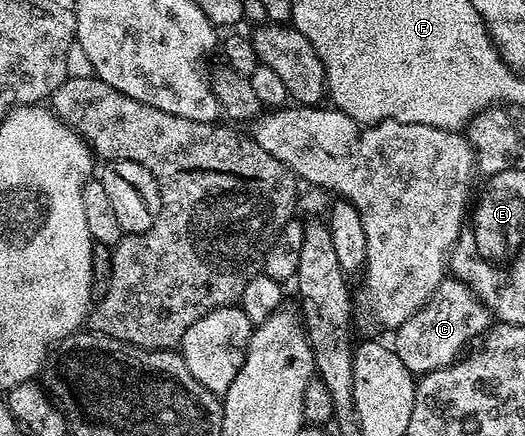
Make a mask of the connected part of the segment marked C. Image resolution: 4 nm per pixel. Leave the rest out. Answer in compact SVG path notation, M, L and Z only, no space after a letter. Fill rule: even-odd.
M446 278L433 291L429 301L395 330L394 336L397 337L391 340L391 347L409 372L434 372L454 364L474 341L489 331L490 327L491 313L480 298L462 280Z

